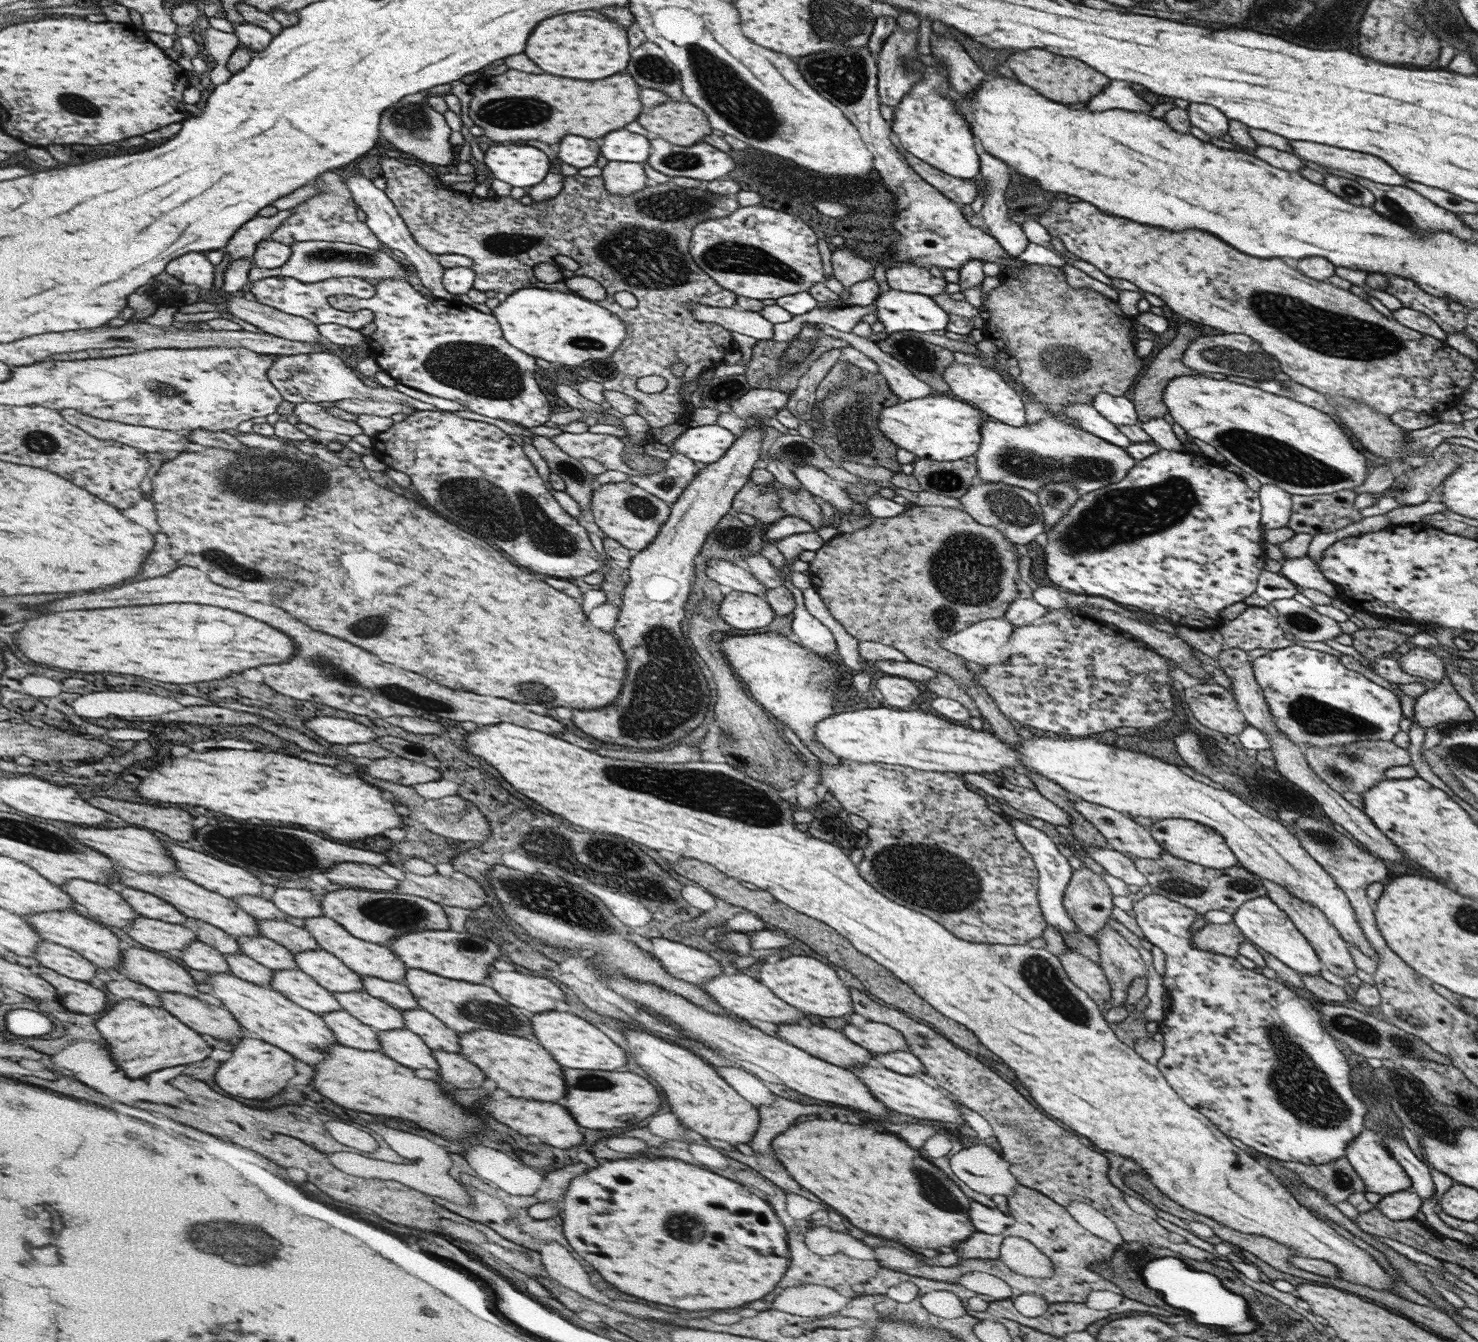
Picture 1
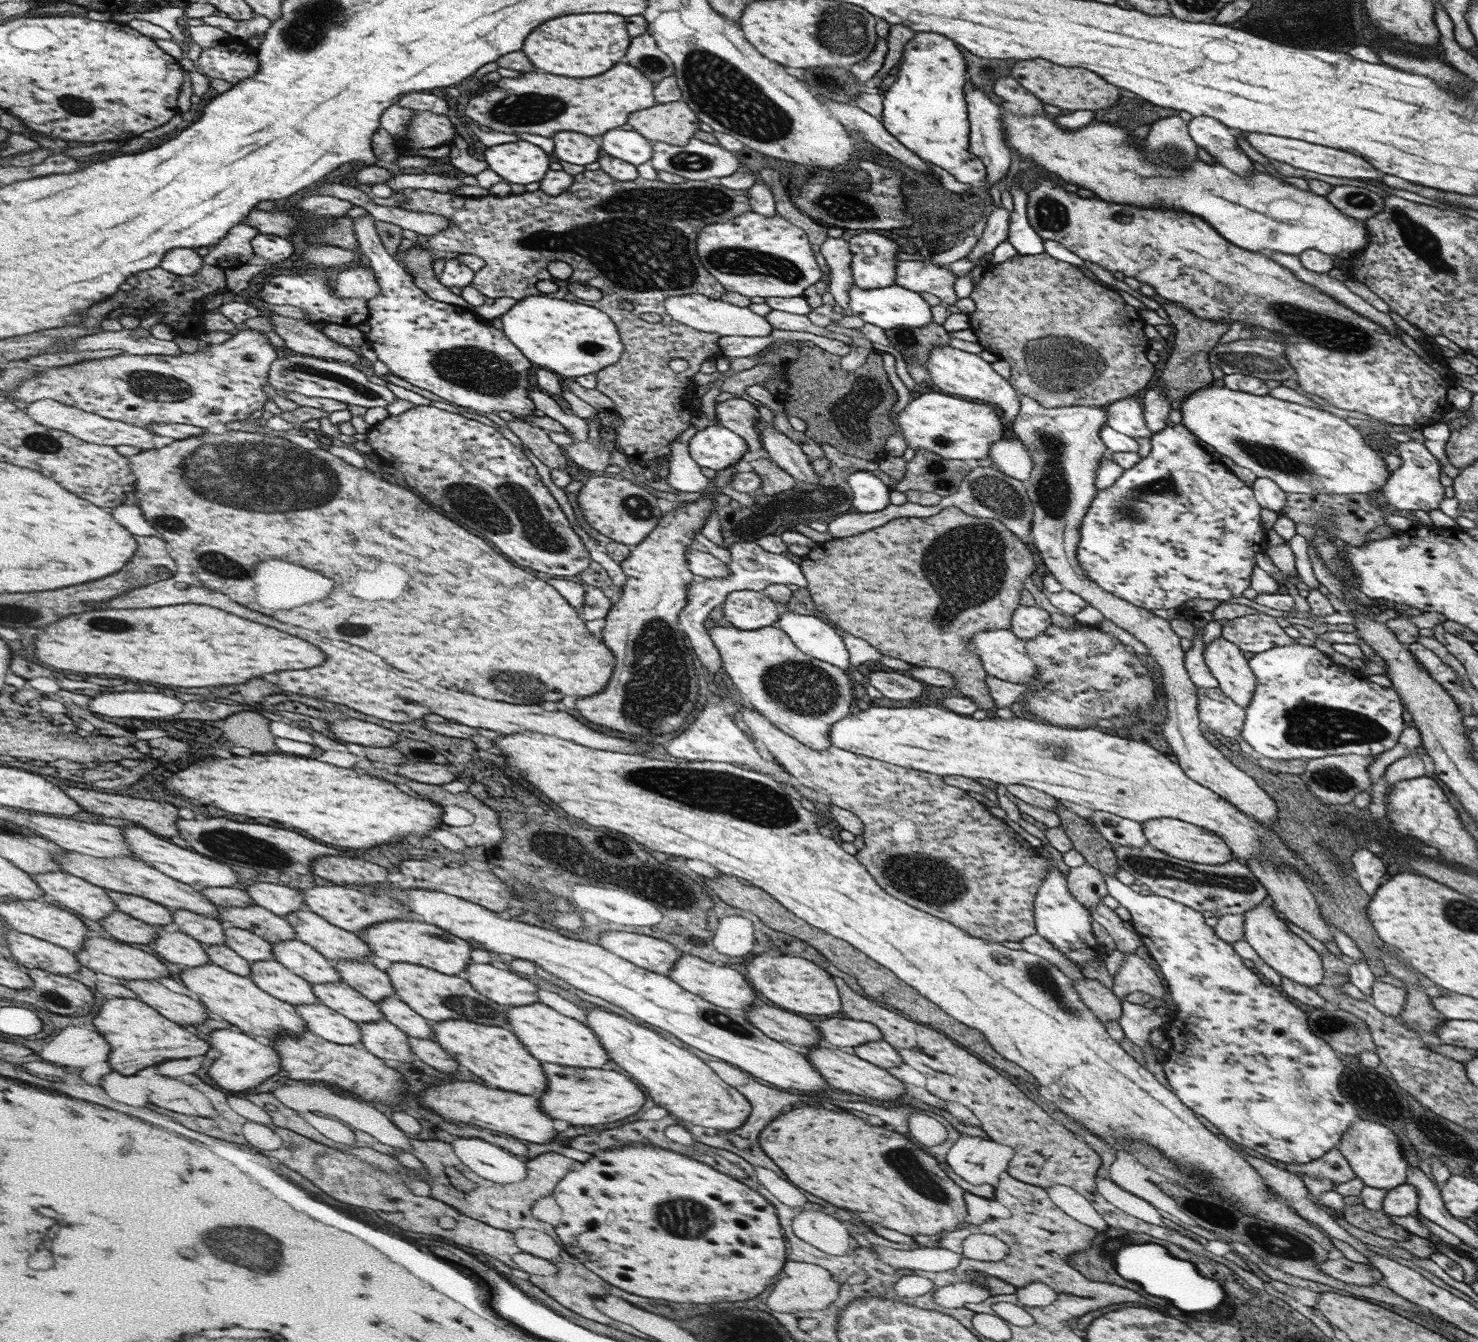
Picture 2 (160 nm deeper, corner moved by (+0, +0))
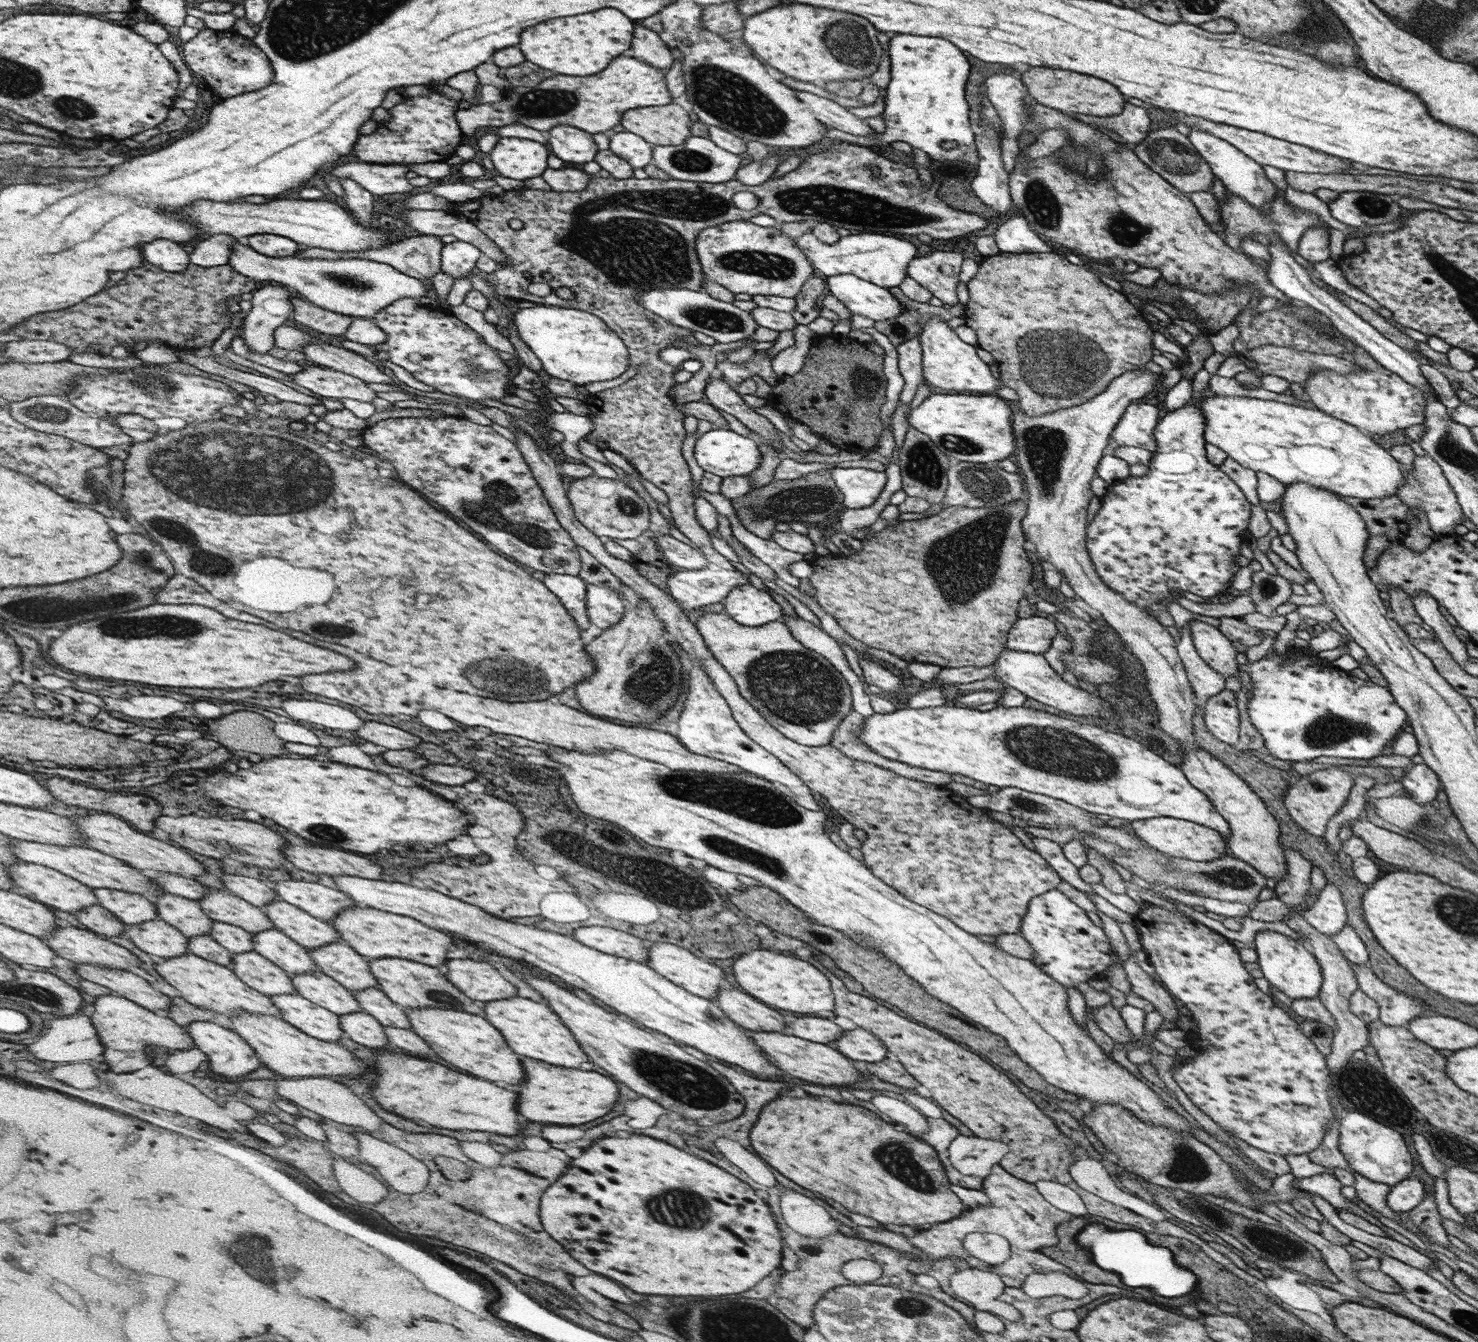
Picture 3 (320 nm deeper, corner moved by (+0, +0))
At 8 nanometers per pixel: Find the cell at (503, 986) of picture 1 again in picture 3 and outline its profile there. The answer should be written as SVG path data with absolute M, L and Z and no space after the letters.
M448 959L443 971L451 983L468 998L484 1004L518 996L510 983L488 963L474 959Z

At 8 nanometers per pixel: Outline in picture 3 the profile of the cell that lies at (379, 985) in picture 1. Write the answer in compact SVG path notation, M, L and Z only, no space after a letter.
M332 942L328 946L312 948L310 952L316 967L336 982L343 983L348 990L355 992L370 987L379 988L368 959L345 942Z

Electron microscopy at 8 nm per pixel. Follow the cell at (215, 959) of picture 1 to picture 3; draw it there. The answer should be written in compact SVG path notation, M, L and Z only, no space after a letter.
M160 918L142 924L128 925L125 936L145 953L160 958L174 958L190 953L189 938Z

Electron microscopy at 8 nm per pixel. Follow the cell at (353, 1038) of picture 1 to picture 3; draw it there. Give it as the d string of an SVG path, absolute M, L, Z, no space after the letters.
M297 992L269 996L272 1003L279 1007L281 1018L312 1038L336 1042L346 1036L340 1028L339 1015L318 1006L311 999L304 998Z

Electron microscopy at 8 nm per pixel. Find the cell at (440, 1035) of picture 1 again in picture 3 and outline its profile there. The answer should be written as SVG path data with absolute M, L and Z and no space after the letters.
M376 987L352 992L360 1002L360 1008L373 1016L380 1024L394 1028L411 1029L405 1007L392 1002L383 990Z

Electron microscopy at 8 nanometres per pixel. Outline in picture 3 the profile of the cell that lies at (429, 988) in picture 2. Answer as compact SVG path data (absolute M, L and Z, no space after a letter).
M375 958L368 959L370 971L375 976L377 986L392 1002L406 1009L417 1008L444 1008L468 1011L470 1014L484 1014L484 1004L475 999L468 998L462 990L458 990L446 977L443 970L423 963L414 962L405 958Z

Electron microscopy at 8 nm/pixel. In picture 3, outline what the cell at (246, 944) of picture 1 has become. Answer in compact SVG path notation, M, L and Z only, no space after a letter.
M214 921L209 935L231 954L254 952L254 936L239 926Z

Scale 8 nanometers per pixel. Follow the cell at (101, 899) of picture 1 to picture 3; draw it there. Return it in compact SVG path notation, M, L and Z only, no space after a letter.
M18 861L13 865L9 865L9 871L15 884L32 892L32 896L38 902L43 902L48 906L56 909L65 910L72 914L76 914L79 910L99 904L99 898L95 893L95 889L80 879L68 876L59 870L26 861Z

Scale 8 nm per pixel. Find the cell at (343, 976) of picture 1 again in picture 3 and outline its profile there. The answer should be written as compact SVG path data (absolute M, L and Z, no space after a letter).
M278 929L263 930L252 934L254 936L254 951L271 959L276 966L282 967L289 975L320 971L316 967L311 952L289 938Z

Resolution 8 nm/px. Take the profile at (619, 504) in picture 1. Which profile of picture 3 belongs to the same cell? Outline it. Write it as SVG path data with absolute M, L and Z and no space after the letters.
M596 475L575 479L567 485L568 501L579 521L594 535L612 539L641 540L648 533L650 509L648 504L624 481L598 478Z

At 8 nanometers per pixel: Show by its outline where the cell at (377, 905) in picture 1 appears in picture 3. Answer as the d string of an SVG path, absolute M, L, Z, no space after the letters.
M290 879L273 883L269 881L269 884L283 901L292 903L300 907L300 910L328 923L332 922L342 909L358 906L351 896L317 882Z

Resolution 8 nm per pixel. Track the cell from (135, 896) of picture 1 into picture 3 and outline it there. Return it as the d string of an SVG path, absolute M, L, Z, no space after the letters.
M97 888L95 893L100 905L111 910L128 925L158 919L158 910L156 910L153 900L143 894L111 888Z

